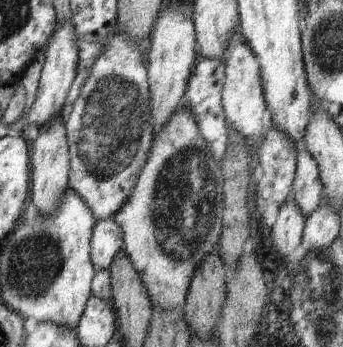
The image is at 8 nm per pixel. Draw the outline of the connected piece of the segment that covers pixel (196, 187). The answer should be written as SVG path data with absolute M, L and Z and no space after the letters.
M180 106L159 133L149 151L149 158L133 187L129 200L114 216L123 231L122 250L131 259L146 288L152 306L172 311L186 303L191 279L201 261L217 249L221 240L224 216L225 178L213 158L207 141L197 128L193 113Z

